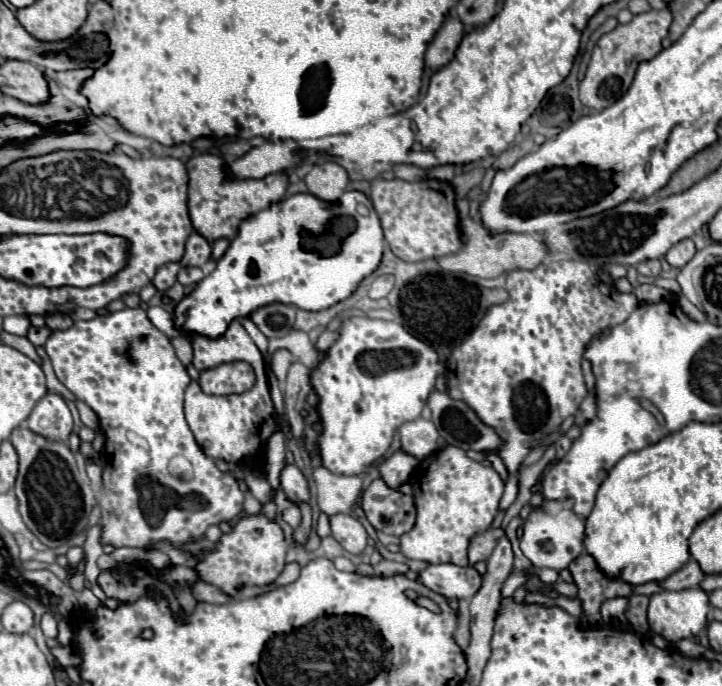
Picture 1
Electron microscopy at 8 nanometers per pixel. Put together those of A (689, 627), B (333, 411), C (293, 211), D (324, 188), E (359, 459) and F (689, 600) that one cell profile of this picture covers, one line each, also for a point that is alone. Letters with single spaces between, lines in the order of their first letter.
A F
B E
C
D

